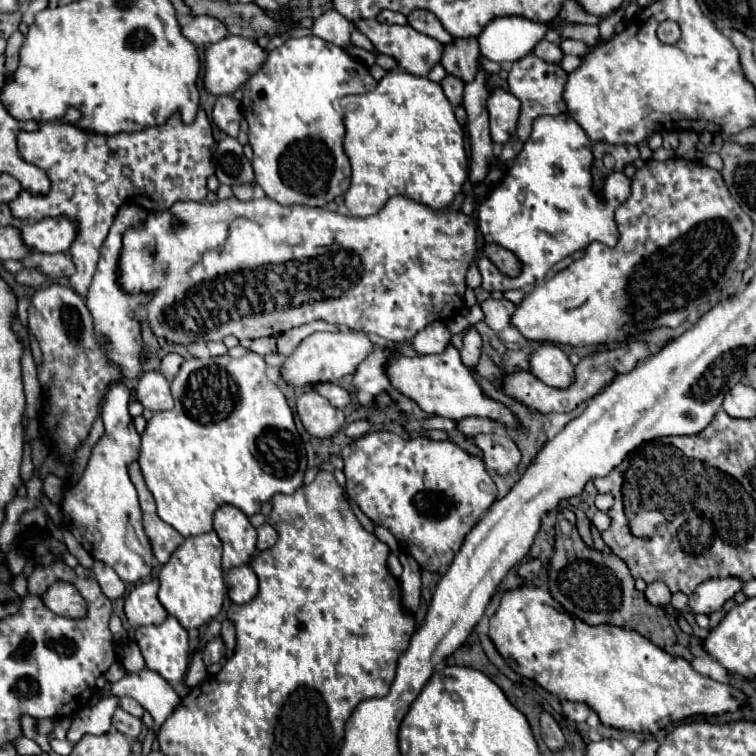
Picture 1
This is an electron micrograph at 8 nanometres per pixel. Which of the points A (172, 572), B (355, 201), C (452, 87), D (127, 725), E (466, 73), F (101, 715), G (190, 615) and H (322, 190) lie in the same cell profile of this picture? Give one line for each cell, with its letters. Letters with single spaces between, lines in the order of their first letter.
A G
B
C
D
E
F
H

